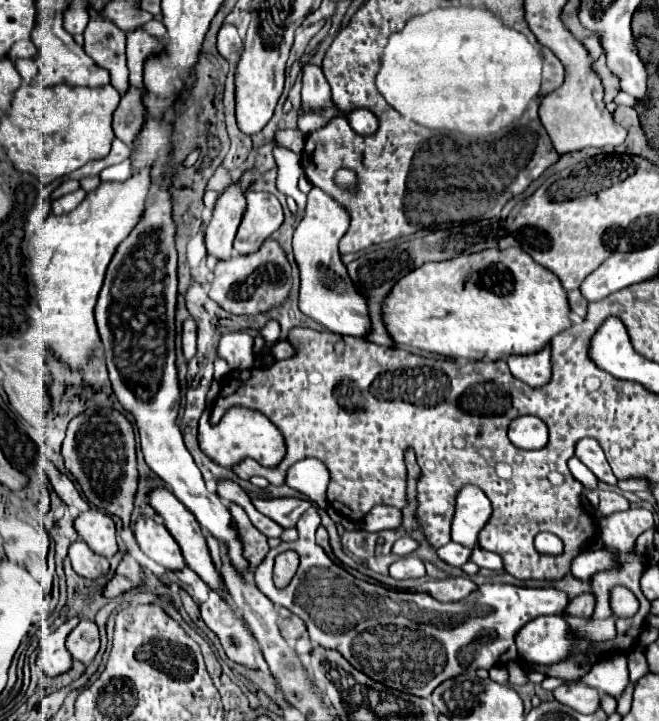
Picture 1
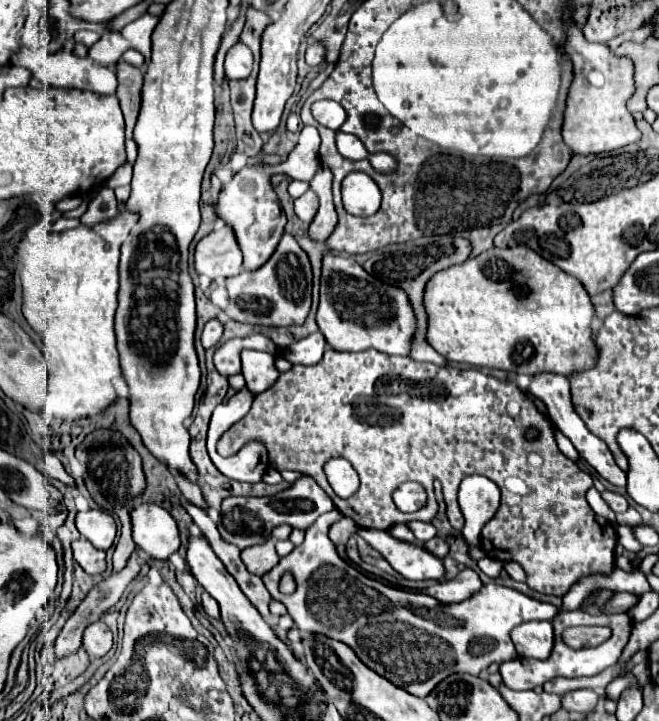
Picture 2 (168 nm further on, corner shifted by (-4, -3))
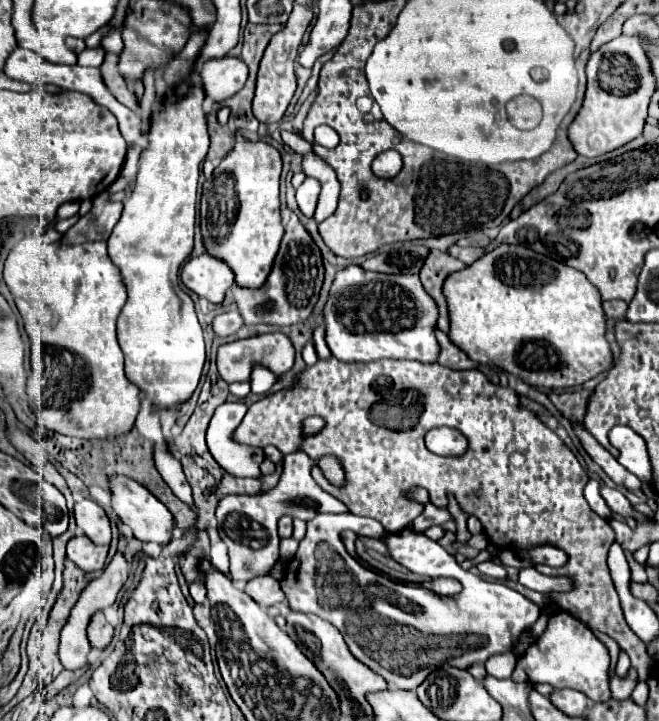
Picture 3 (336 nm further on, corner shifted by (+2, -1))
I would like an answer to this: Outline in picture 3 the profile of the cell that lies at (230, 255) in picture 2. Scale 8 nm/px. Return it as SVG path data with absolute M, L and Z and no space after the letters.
M208 253L186 261L180 279L198 297L204 297L216 305L224 301L226 291L234 285L234 273L228 269L228 265L208 257Z

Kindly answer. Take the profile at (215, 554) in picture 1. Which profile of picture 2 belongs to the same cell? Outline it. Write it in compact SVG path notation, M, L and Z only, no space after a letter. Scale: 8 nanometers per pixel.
M177 473L176 477L178 477L178 487L183 497L190 503L208 512L209 506L205 502L202 491L197 483L191 479L188 479L188 477L184 477L184 475L180 475L180 473Z

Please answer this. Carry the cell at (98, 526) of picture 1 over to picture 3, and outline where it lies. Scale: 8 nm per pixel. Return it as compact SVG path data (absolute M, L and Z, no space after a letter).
M82 499L80 503L74 505L74 517L78 527L96 543L96 545L110 545L112 539L112 527L110 527L110 519L106 515L106 511L90 501L90 499Z

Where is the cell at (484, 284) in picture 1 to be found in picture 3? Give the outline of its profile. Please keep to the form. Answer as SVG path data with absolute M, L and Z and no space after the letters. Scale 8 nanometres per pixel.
M500 245L444 283L452 341L480 365L496 365L532 387L582 385L612 365L600 291L584 273L524 245Z

